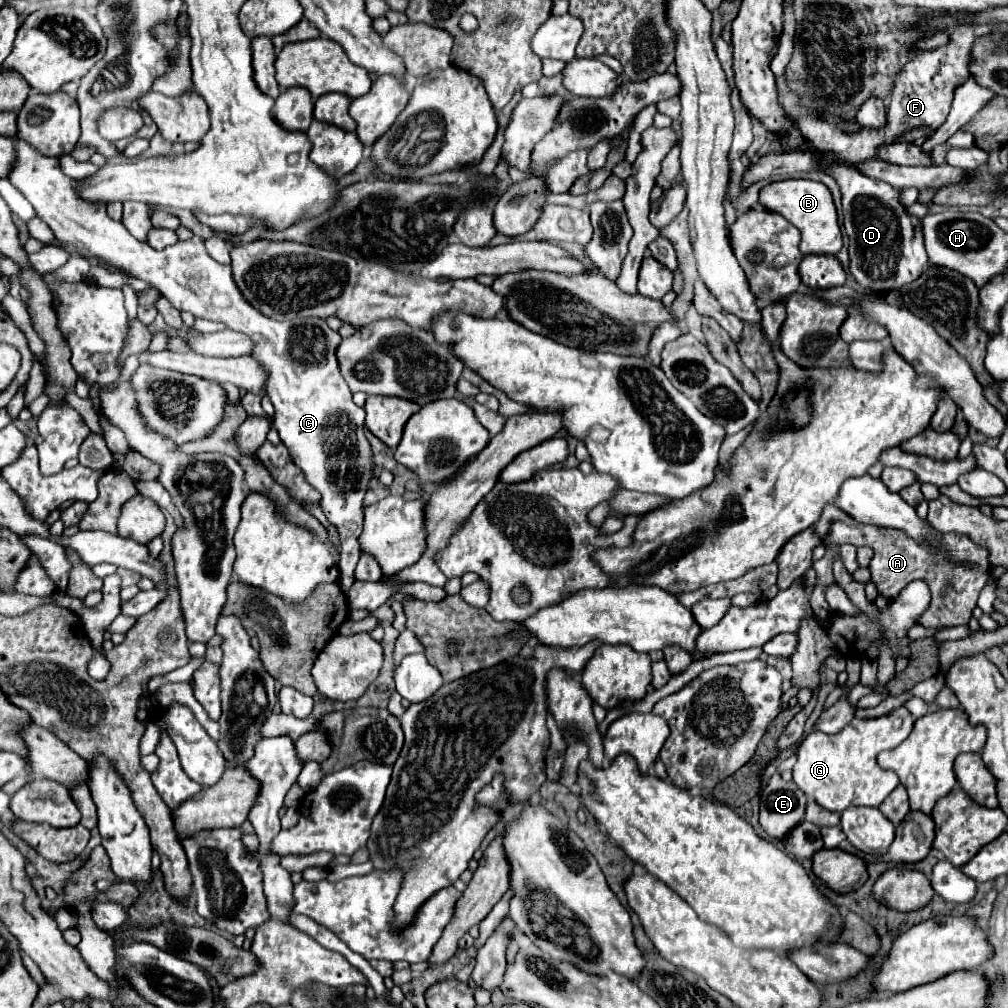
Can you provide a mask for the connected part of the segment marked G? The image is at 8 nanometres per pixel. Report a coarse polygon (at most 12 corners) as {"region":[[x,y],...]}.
{"region":[[897,708],[811,732],[793,782],[819,806],[879,806],[899,784],[877,754],[913,716]]}

